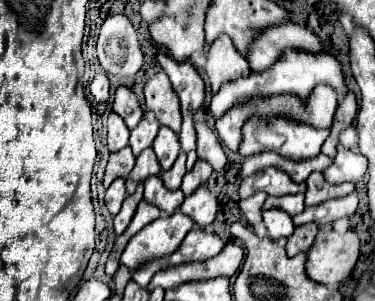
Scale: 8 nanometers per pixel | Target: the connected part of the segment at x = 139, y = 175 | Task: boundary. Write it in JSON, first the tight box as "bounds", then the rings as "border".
{"bounds":[127,148,163,194],"border":[[[153,148],[143,150],[143,152],[137,156],[135,168],[133,168],[131,174],[127,176],[127,194],[133,194],[139,182],[145,182],[149,176],[161,176],[161,172],[163,172],[163,170],[161,170],[161,166],[159,166],[159,160],[157,160]]]}

